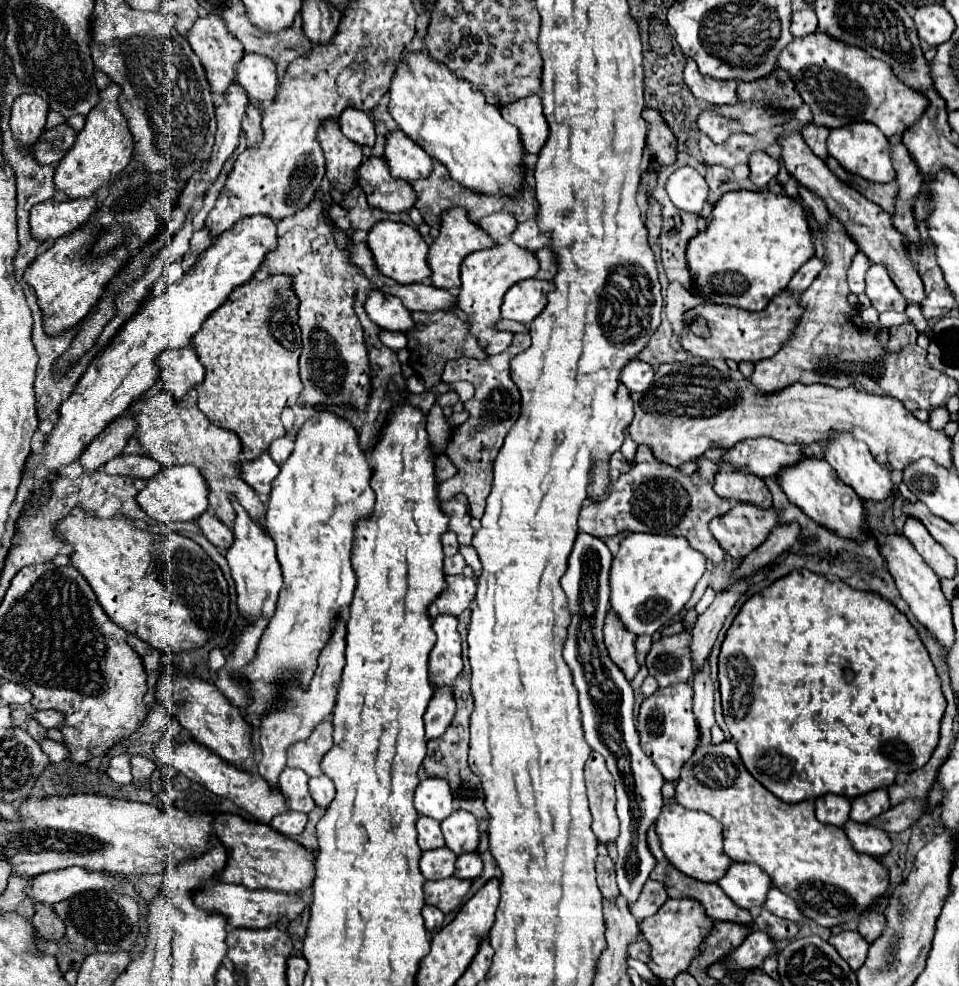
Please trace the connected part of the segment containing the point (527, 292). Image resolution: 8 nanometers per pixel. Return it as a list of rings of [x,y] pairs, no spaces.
[[[523,280],[509,288],[501,304],[501,318],[515,320],[521,324],[533,322],[543,308],[547,306],[547,294],[553,290],[553,284],[547,280]]]

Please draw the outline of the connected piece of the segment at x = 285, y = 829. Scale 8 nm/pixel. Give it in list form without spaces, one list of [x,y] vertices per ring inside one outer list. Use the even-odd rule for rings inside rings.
[[[283,812],[283,814],[277,814],[277,818],[273,818],[273,822],[269,826],[285,836],[295,836],[295,834],[303,832],[305,824],[307,824],[307,814]]]

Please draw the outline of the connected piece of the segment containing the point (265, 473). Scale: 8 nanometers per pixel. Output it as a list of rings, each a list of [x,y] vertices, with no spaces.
[[[261,454],[261,458],[255,458],[253,462],[241,462],[237,466],[241,478],[257,492],[257,494],[269,494],[271,484],[275,476],[279,474],[279,466],[271,460],[269,454]]]

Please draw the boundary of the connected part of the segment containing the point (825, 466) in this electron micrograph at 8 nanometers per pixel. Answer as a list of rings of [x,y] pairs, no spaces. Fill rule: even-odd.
[[[803,456],[795,464],[781,468],[781,472],[777,474],[777,482],[781,490],[787,494],[789,502],[799,506],[811,520],[825,528],[831,528],[835,534],[843,538],[853,538],[861,542],[861,528],[867,526],[863,500],[853,490],[849,490],[849,486],[845,486],[841,478],[837,478],[837,472],[829,466],[829,462]]]

